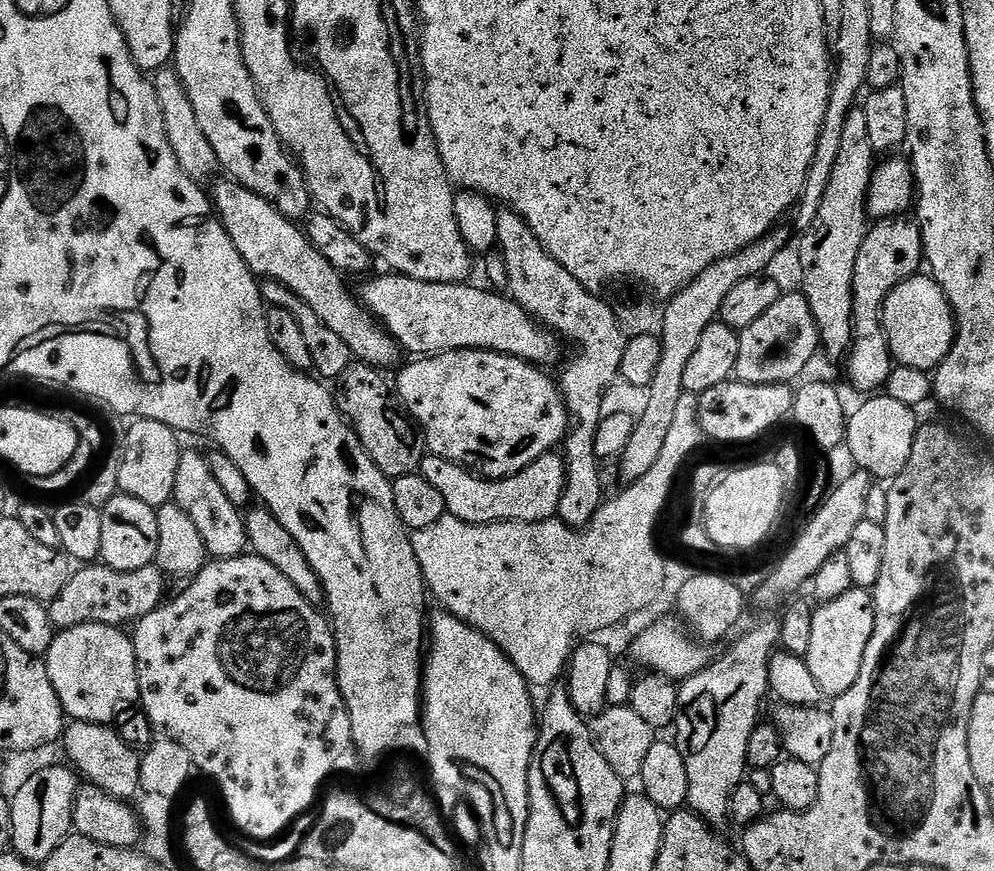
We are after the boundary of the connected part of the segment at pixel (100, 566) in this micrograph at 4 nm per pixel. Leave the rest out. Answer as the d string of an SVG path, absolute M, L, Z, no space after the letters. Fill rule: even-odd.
M103 562L81 568L84 568L81 572L73 571L69 575L66 586L62 586L62 594L58 594L58 598L47 605L53 629L63 630L79 624L128 626L128 623L131 625L138 622L143 616L159 608L165 599L166 577L155 564L129 572L107 568Z

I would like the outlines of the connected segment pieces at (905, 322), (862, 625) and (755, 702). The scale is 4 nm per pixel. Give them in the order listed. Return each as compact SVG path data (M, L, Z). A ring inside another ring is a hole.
M928 274L904 280L889 294L882 309L882 323L893 361L926 373L940 367L956 340L956 315L942 286Z
M853 586L846 594L825 600L819 607L812 614L814 634L810 634L810 650L806 659L810 674L814 674L814 682L818 682L821 693L825 697L835 698L846 694L846 690L858 682L862 654L866 654L866 642L870 642L870 634L874 634L872 593L867 588Z
M779 619L760 620L745 636L740 636L720 657L713 659L698 674L683 681L678 688L678 710L676 711L675 746L682 754L682 762L686 762L686 778L688 779L687 807L710 826L720 826L729 819L728 804L738 785L745 783L748 767L748 747L750 734L756 729L761 719L760 706L764 695L769 695L768 667L773 652L777 651L780 642Z

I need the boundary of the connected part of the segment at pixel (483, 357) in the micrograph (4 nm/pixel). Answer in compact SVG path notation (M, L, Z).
M461 350L458 352L441 352L434 356L425 356L411 361L413 364L405 363L399 369L400 373L396 376L394 392L398 397L403 409L416 421L427 451L433 456L441 456L451 460L454 464L463 464L471 471L484 478L499 478L502 476L513 476L518 474L526 466L530 466L539 458L547 456L553 451L552 448L561 443L568 434L570 427L570 417L568 407L564 404L564 397L560 394L557 381L547 376L547 371L541 370L537 365L528 363L527 360L520 360L516 356L506 356L503 352L486 352L483 350Z

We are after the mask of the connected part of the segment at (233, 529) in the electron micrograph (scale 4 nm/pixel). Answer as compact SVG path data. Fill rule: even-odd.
M181 451L178 462L178 478L174 478L174 503L194 521L198 534L202 534L202 542L206 542L209 557L217 560L229 560L235 556L245 555L249 551L248 535L244 525L241 509L235 508L226 498L222 486L210 474L205 453Z

